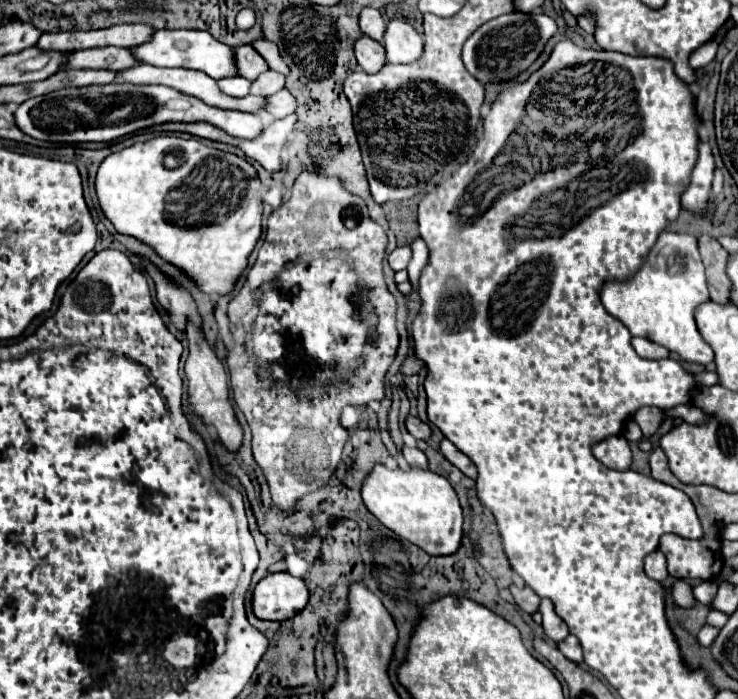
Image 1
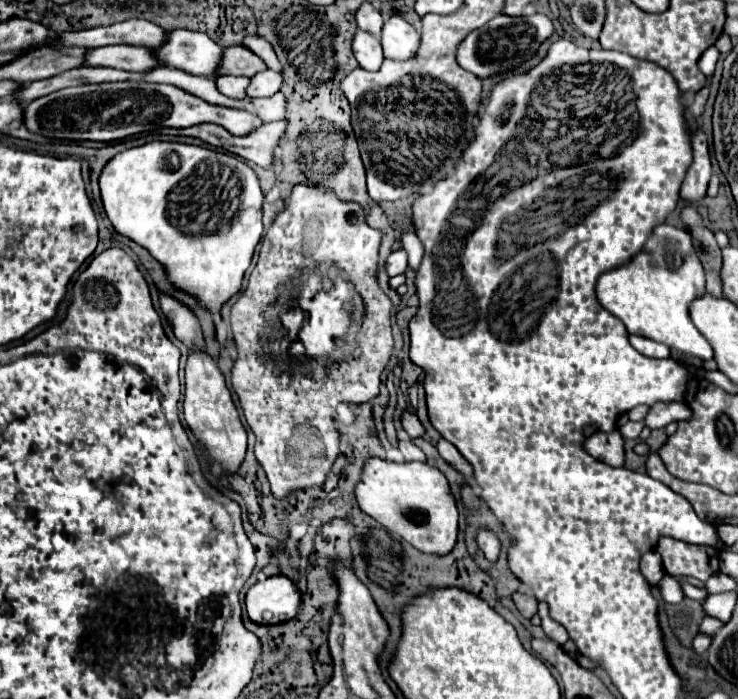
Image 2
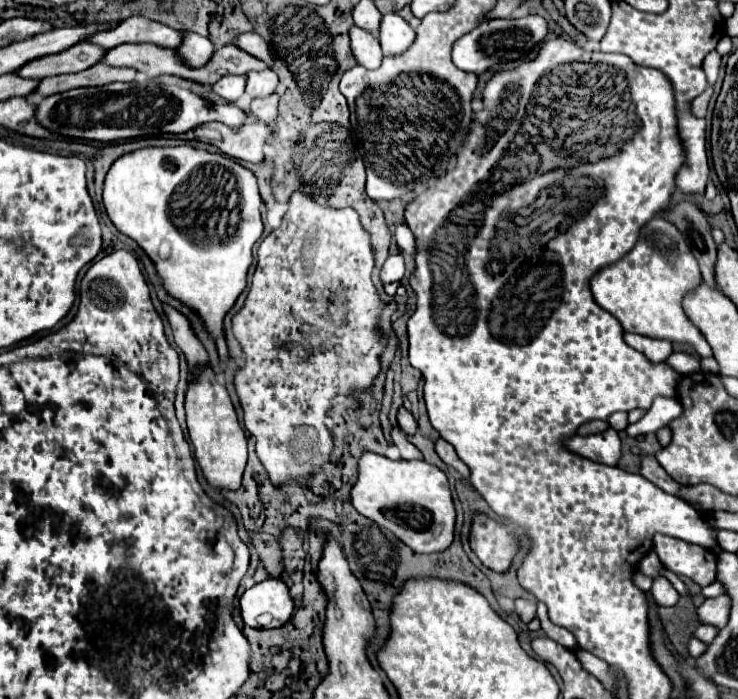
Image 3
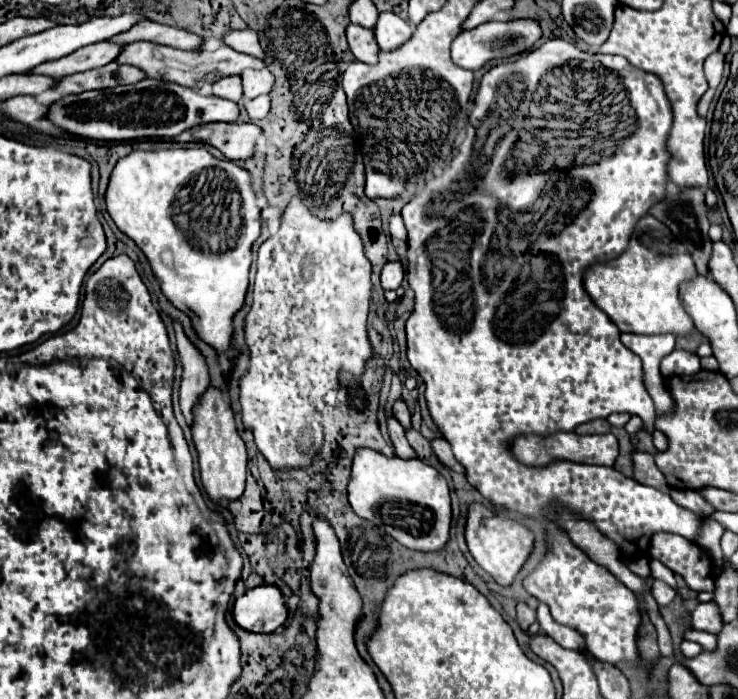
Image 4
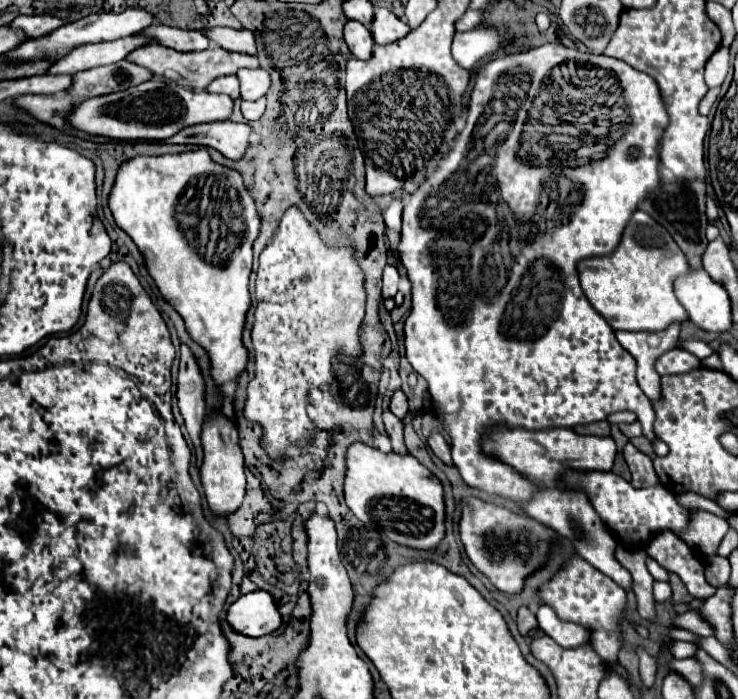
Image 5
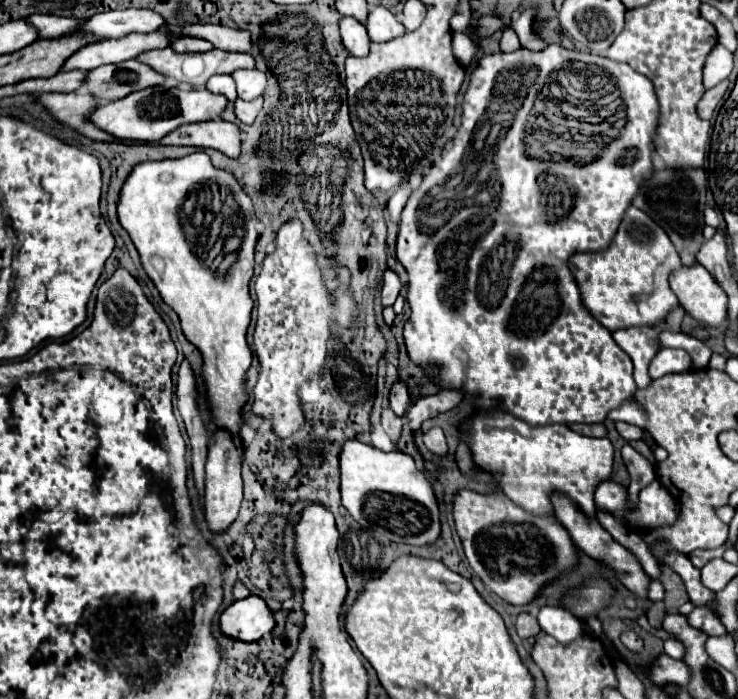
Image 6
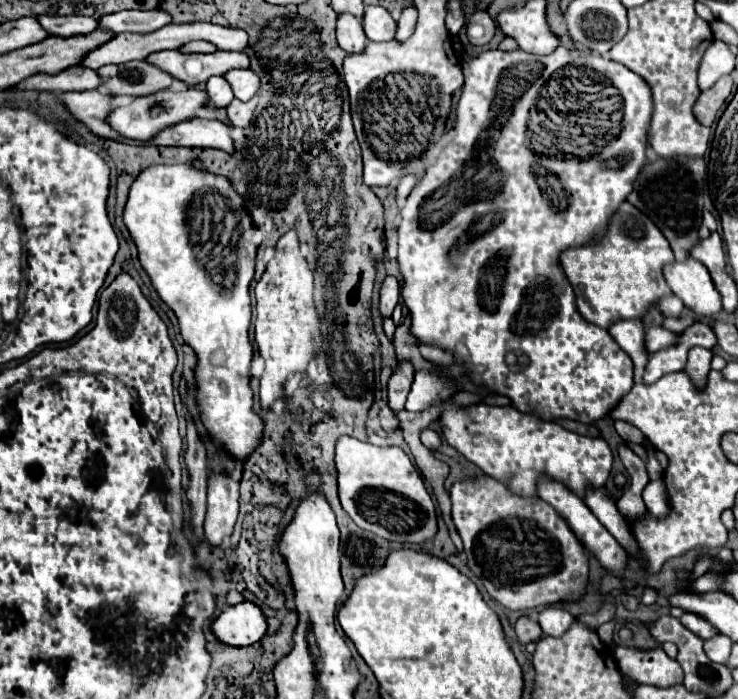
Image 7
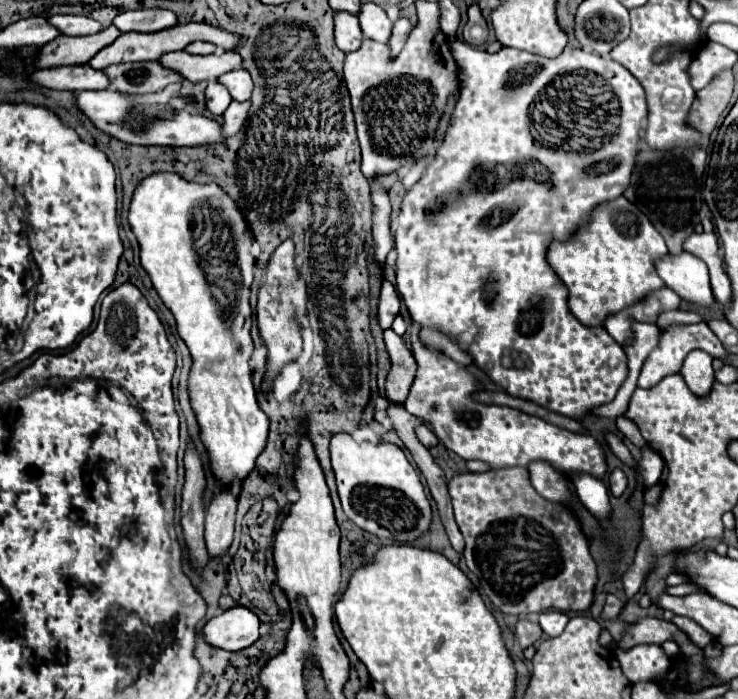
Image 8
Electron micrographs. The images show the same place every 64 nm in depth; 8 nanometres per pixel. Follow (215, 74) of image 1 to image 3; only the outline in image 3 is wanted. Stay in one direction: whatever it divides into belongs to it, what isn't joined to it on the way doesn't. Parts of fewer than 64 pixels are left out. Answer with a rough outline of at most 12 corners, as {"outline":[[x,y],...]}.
{"outline":[[182,32],[176,56],[190,68],[202,68],[216,48],[206,36]]}

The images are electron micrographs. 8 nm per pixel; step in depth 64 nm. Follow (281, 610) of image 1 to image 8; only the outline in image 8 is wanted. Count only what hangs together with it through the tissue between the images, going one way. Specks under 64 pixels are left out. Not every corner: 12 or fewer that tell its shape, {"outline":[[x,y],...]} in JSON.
{"outline":[[234,606],[204,626],[222,650],[244,650],[260,638],[260,618]]}

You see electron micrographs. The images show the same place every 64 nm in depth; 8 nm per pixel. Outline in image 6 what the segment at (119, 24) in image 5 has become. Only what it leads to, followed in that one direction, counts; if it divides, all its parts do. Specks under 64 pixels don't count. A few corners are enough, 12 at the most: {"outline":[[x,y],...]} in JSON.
{"outline":[[152,10],[90,16],[80,34],[118,38],[156,32],[164,18]]}

